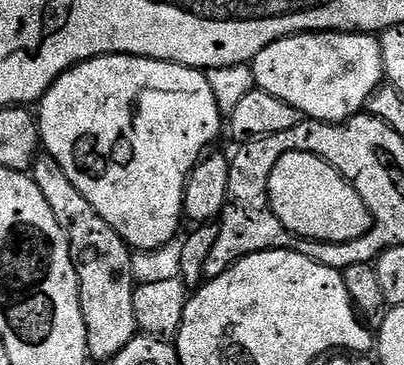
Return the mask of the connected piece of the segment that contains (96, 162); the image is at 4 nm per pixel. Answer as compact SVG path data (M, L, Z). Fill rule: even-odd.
M98 56L92 60L86 60L84 64L78 64L76 68L69 69L55 79L51 89L44 94L42 100L38 101L37 119L39 138L46 155L55 159L57 166L61 166L61 170L65 170L69 182L73 182L73 186L77 186L77 190L85 194L89 206L93 206L93 210L97 210L97 214L101 214L101 218L105 218L105 222L109 222L109 226L113 226L113 230L121 234L127 247L141 252L157 250L180 235L179 223L184 223L185 220L183 195L187 179L190 178L195 165L204 159L208 151L206 148L218 138L219 131L222 128L224 131L225 128L225 116L219 111L217 98L210 89L208 77L200 69L170 64L167 60L150 60L144 56Z

